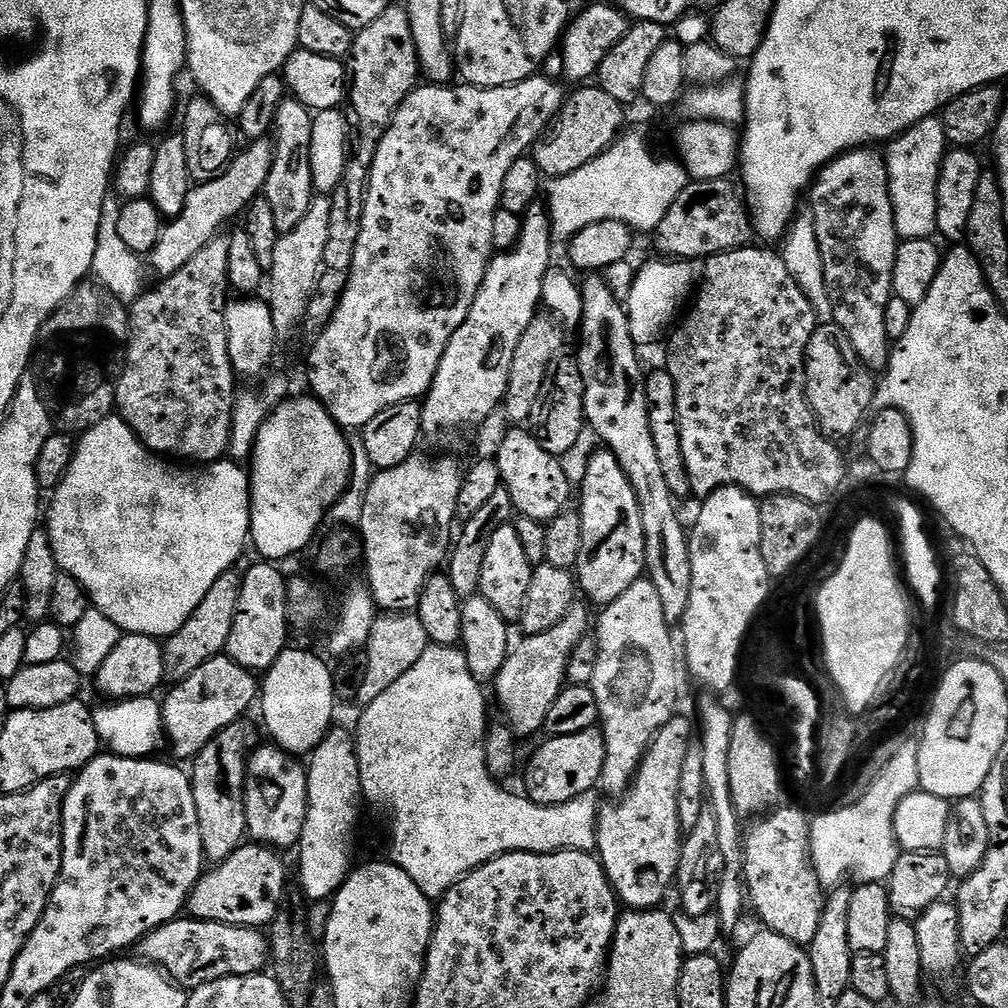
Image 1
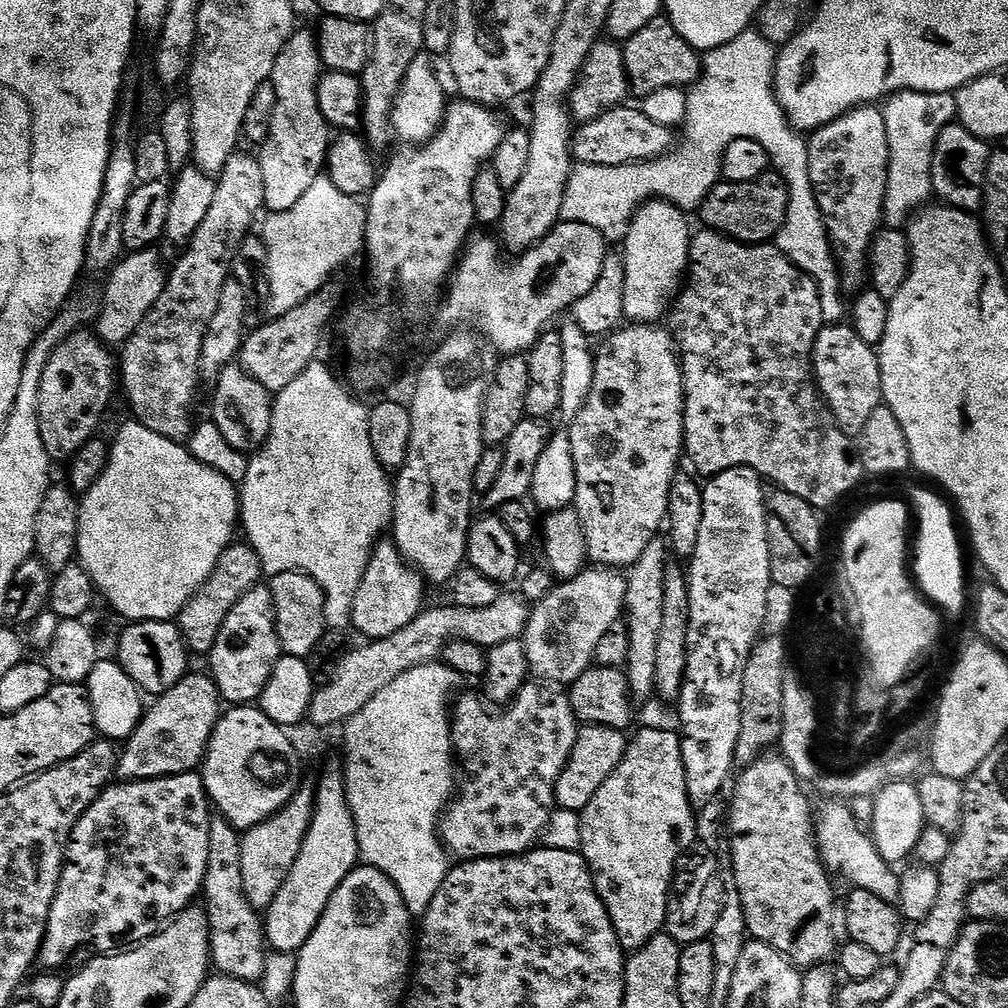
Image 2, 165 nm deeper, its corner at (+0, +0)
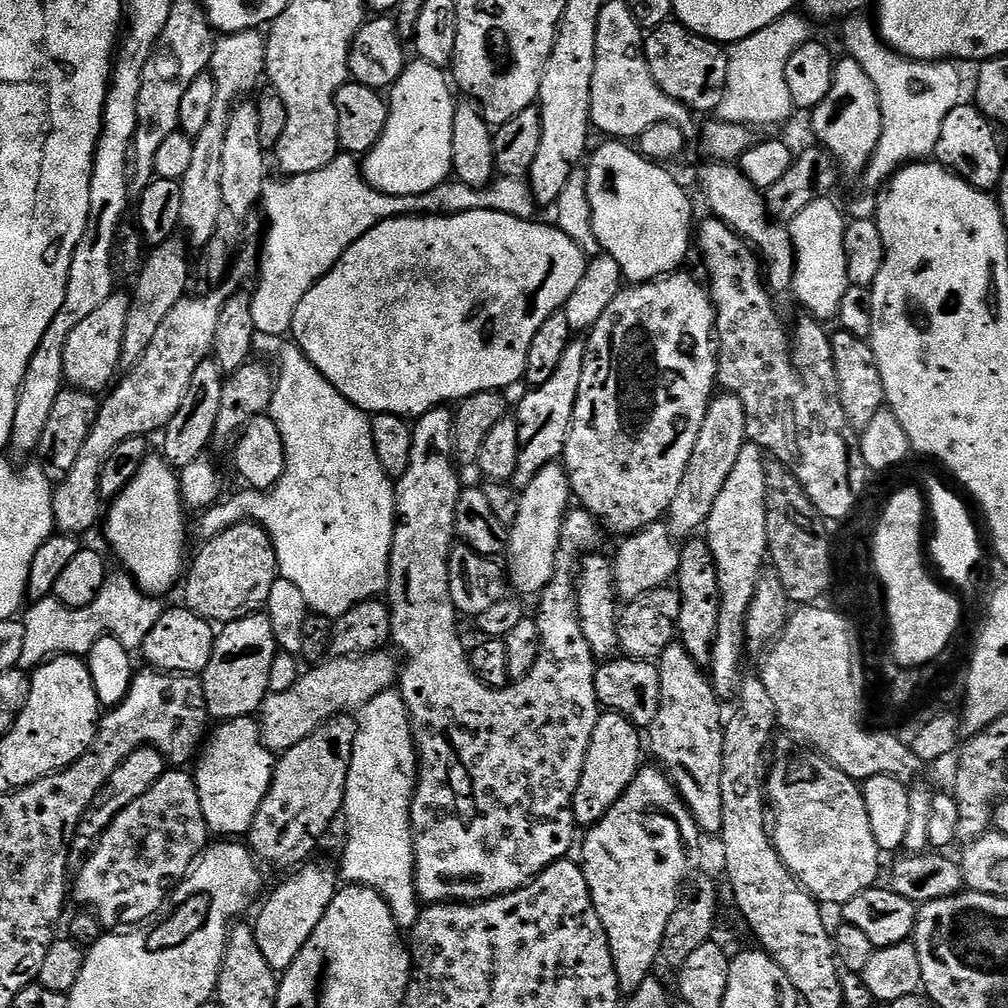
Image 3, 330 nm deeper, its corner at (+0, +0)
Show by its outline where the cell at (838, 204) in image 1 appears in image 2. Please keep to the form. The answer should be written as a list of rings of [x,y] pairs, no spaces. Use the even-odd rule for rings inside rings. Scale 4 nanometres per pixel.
[[[865,106],[862,108],[851,108],[846,114],[842,114],[834,122],[816,129],[807,137],[810,160],[810,182],[813,184],[814,194],[817,196],[818,206],[821,208],[821,216],[824,219],[824,228],[828,232],[829,246],[832,248],[832,258],[836,261],[839,268],[840,287],[845,293],[856,294],[865,287],[869,279],[868,252],[872,249],[872,239],[877,232],[881,231],[882,223],[880,219],[884,216],[884,199],[890,196],[890,165],[893,163],[893,156],[890,154],[890,142],[886,138],[886,122],[884,121],[883,111],[876,106]]]

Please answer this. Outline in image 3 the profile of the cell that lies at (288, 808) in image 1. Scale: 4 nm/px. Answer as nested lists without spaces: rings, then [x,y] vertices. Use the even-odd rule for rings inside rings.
[[[243,716],[237,720],[225,720],[219,726],[213,727],[210,739],[203,745],[195,764],[196,789],[198,798],[202,802],[202,814],[208,823],[209,833],[216,835],[217,832],[220,835],[217,837],[220,838],[247,837],[254,822],[254,814],[258,814],[258,806],[262,806],[262,798],[266,798],[270,790],[274,767],[274,753],[262,742],[259,723],[252,716]]]

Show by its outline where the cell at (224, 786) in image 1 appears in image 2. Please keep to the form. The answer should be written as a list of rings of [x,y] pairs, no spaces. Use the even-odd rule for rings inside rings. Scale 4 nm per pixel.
[[[213,819],[210,826],[210,858],[202,889],[202,904],[208,913],[210,964],[221,976],[256,984],[266,966],[265,921],[246,898],[242,886],[242,836],[227,819]]]

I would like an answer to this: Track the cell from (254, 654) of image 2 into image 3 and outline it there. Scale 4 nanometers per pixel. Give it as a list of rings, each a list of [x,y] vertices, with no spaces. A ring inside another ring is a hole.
[[[263,611],[252,616],[243,616],[234,622],[223,625],[216,633],[214,654],[210,654],[210,666],[202,674],[204,697],[208,707],[208,715],[213,721],[237,720],[243,716],[259,713],[262,702],[270,694],[270,666],[274,666],[277,654],[274,626],[270,626],[270,618]]]

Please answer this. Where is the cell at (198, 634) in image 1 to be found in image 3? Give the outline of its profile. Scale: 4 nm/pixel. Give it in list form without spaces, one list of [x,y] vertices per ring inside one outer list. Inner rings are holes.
[[[235,524],[199,546],[200,553],[193,560],[191,557],[182,584],[183,603],[191,612],[212,621],[213,625],[223,626],[243,616],[252,616],[267,605],[270,590],[278,579],[278,558],[262,525]]]

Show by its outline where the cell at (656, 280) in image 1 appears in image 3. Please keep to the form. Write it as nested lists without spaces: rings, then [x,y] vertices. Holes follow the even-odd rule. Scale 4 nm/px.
[[[609,139],[587,161],[589,210],[592,211],[593,232],[601,249],[612,256],[623,272],[623,279],[629,285],[647,284],[659,276],[677,271],[688,256],[688,243],[694,240],[692,204],[684,188],[667,172],[667,167],[640,155],[631,143]]]

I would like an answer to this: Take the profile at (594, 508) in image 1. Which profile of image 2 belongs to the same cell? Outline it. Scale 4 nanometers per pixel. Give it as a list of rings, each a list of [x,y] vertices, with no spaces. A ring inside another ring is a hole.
[[[632,322],[609,332],[599,342],[601,342],[600,348],[598,344],[594,352],[593,385],[590,386],[589,397],[586,398],[585,405],[582,406],[582,410],[579,410],[578,416],[572,420],[566,432],[570,440],[570,450],[573,451],[574,470],[577,472],[577,492],[574,507],[582,522],[589,561],[596,566],[627,570],[632,567],[634,562],[638,562],[638,558],[642,558],[642,550],[646,550],[646,546],[650,546],[650,542],[657,539],[659,532],[656,531],[659,528],[661,531],[662,525],[668,518],[670,486],[681,467],[684,451],[684,379],[680,369],[680,357],[675,344],[672,342],[672,334],[667,327],[657,326],[655,323],[638,324]]]

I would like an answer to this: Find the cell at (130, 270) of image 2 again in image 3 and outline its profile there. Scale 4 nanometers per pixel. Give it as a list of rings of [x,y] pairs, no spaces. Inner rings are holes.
[[[113,292],[110,298],[106,298],[106,302],[102,302],[102,306],[98,306],[98,310],[94,310],[94,314],[89,314],[71,332],[70,338],[66,338],[64,379],[71,387],[79,388],[82,392],[100,394],[117,379],[121,371],[122,334],[126,330],[129,301],[129,297],[125,293],[123,296],[122,292]]]

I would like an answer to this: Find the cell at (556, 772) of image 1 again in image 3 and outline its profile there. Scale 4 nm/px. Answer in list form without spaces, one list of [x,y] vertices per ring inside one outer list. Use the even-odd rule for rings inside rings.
[[[607,710],[601,711],[598,722],[594,726],[594,734],[590,738],[590,746],[586,750],[586,762],[582,766],[582,778],[578,782],[578,790],[574,790],[574,798],[572,799],[572,813],[577,825],[591,826],[597,824],[606,814],[606,810],[610,810],[610,806],[614,806],[614,802],[618,802],[618,798],[622,798],[622,794],[642,767],[640,740],[642,744],[641,729],[631,724],[622,714]]]

